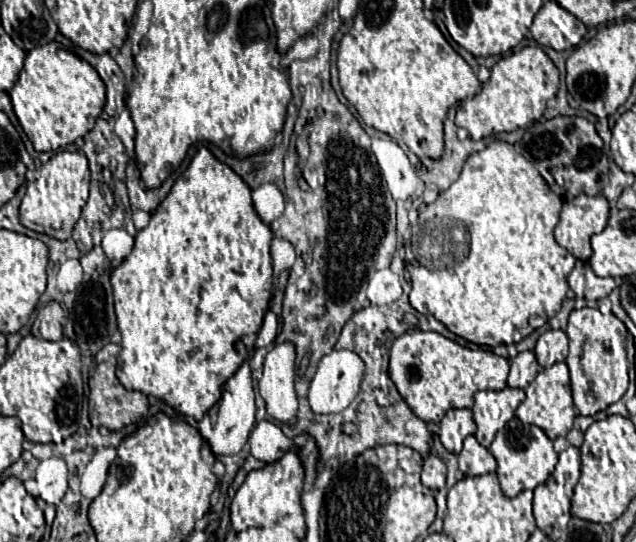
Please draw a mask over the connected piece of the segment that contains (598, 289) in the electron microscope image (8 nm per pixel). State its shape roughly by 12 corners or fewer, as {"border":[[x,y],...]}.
{"border":[[577,260],[571,290],[585,300],[601,300],[615,288],[613,278],[595,276]]}

